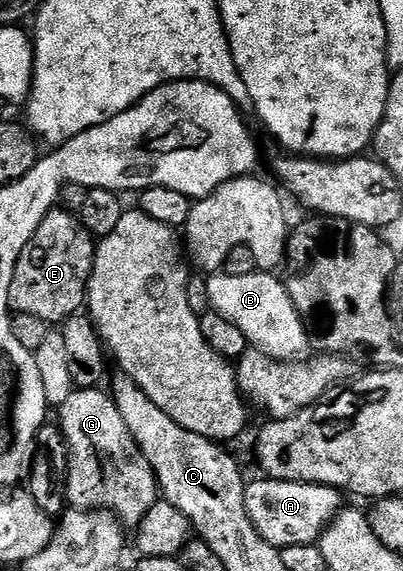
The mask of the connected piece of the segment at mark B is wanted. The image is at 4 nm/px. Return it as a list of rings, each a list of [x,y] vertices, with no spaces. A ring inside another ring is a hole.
[[[219,271],[207,276],[208,299],[213,312],[232,319],[240,331],[244,331],[247,342],[253,348],[264,351],[277,361],[297,361],[307,356],[306,348],[311,348],[312,338],[308,326],[296,311],[288,295],[285,284],[278,281],[273,272],[226,273]]]

